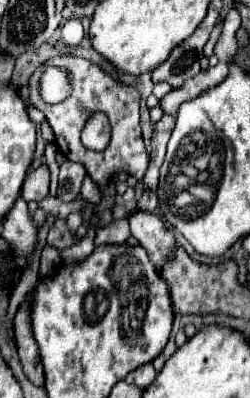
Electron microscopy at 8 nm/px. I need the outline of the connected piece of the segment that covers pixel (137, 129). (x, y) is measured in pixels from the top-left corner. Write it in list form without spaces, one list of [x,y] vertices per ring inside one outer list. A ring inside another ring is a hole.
[[[71,54],[51,58],[49,62],[45,62],[45,66],[61,66],[61,68],[67,68],[73,74],[73,94],[61,104],[47,104],[41,98],[39,80],[41,80],[41,74],[43,74],[43,66],[39,66],[33,72],[31,80],[29,80],[31,104],[45,112],[45,116],[47,116],[47,120],[49,120],[53,132],[55,132],[57,148],[69,160],[77,160],[77,162],[85,164],[87,174],[91,176],[93,184],[99,186],[99,188],[103,188],[119,172],[125,172],[125,174],[133,176],[135,180],[141,180],[145,176],[145,170],[147,170],[147,164],[149,164],[149,156],[147,156],[147,150],[145,150],[145,144],[143,144],[143,138],[141,138],[141,124],[139,124],[139,120],[141,120],[141,116],[139,116],[141,96],[139,96],[139,90],[129,86],[129,84],[117,82],[109,72],[105,72],[97,64],[93,64],[93,62],[85,60],[85,58],[71,56]],[[91,112],[105,112],[109,122],[111,122],[111,142],[101,154],[87,150],[81,144],[81,140],[79,140],[81,128],[85,124],[85,118]]]

